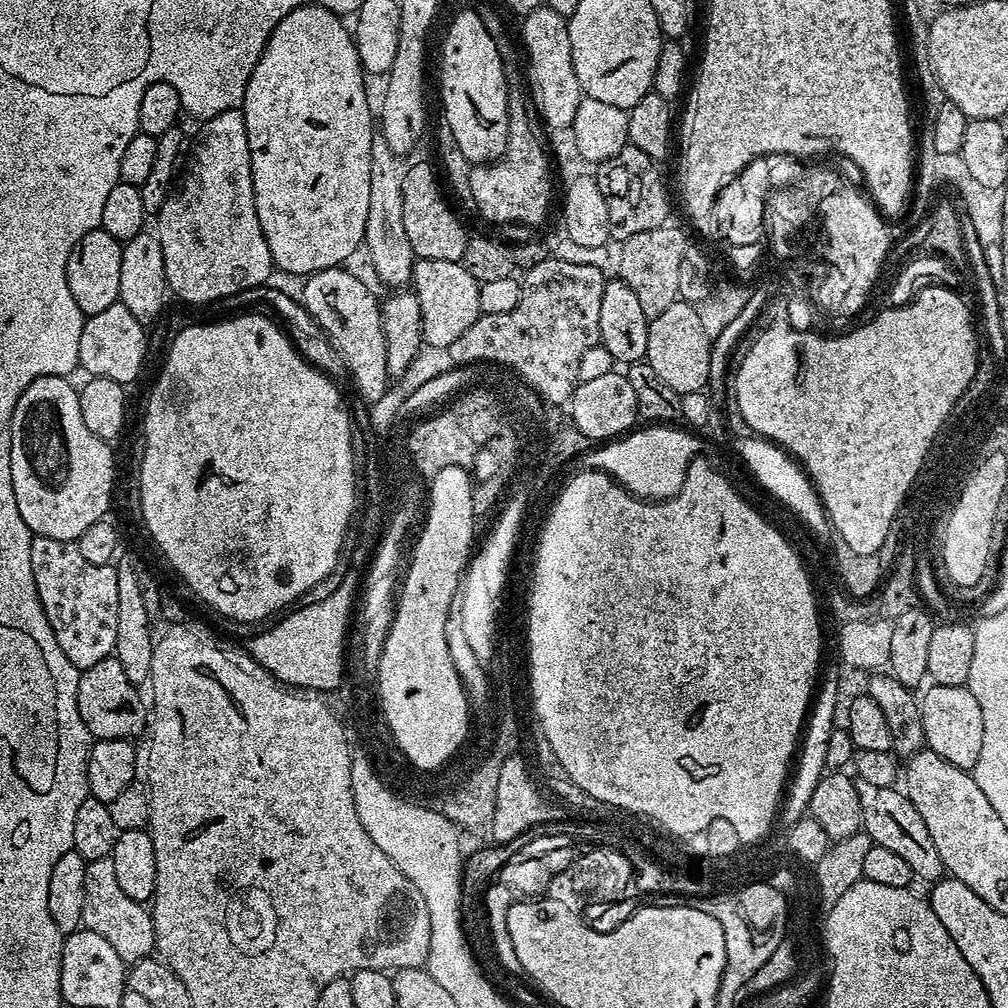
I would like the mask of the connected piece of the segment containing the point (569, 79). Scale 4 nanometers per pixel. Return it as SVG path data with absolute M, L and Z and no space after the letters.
M541 6L523 17L521 24L524 24L520 28L520 36L524 39L524 52L528 55L528 76L532 79L532 92L536 95L535 115L537 112L552 128L571 129L582 93L578 74L574 74L567 19Z

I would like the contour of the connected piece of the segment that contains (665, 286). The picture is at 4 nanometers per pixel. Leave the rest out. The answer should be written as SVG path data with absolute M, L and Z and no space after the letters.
M671 226L642 230L642 234L634 234L629 240L625 240L619 245L619 279L624 280L626 286L630 286L630 290L634 290L642 310L650 318L662 314L662 310L666 310L666 306L677 303L680 295L678 270L682 266L685 247L683 230L671 228Z

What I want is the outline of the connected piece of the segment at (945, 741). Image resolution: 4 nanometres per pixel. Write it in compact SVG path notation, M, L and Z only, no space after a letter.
M932 684L929 692L919 701L922 730L925 731L927 751L946 758L954 766L971 770L978 762L978 754L982 754L982 706L978 706L978 698L974 698L967 686L942 686Z

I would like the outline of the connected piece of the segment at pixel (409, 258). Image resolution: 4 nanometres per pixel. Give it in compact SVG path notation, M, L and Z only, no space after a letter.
M379 134L372 137L372 149L370 150L370 211L366 214L366 230L364 231L364 243L362 245L363 251L368 251L368 260L372 263L372 268L376 271L376 276L384 284L389 284L389 289L400 290L411 281L412 266L414 257L412 255L412 247L410 246L410 238L406 238L406 225L402 223L402 178L404 177L404 169L406 167L405 161L397 156L396 152L390 150L390 146L386 146L386 138Z

